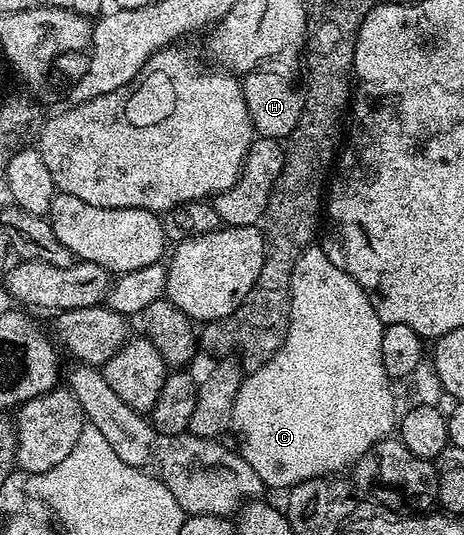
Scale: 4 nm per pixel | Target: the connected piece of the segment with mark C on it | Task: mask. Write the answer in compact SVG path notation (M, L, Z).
M312 244L303 254L298 257L292 268L292 284L290 285L290 327L286 333L286 339L281 348L263 364L258 370L251 370L245 375L240 384L240 392L236 392L236 404L232 404L232 430L238 433L242 439L236 443L244 460L256 468L256 476L260 476L263 487L274 490L289 491L290 487L296 486L304 480L313 478L325 478L327 476L338 476L349 468L353 462L361 463L370 449L382 438L389 438L396 430L396 414L394 418L394 390L392 380L384 372L384 360L380 356L380 340L384 324L380 316L376 316L376 308L372 308L372 300L332 260L328 260L325 249L321 245Z

